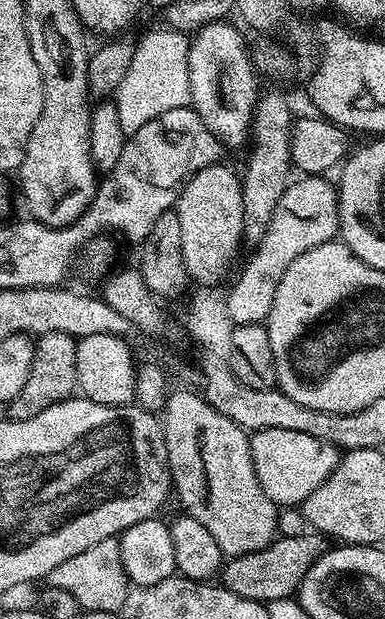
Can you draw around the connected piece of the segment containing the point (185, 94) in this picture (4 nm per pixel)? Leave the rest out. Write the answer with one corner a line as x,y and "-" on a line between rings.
154,30
135,43
132,62
114,93
120,126
127,137
173,108
190,106
191,80
188,75
190,38
179,30

